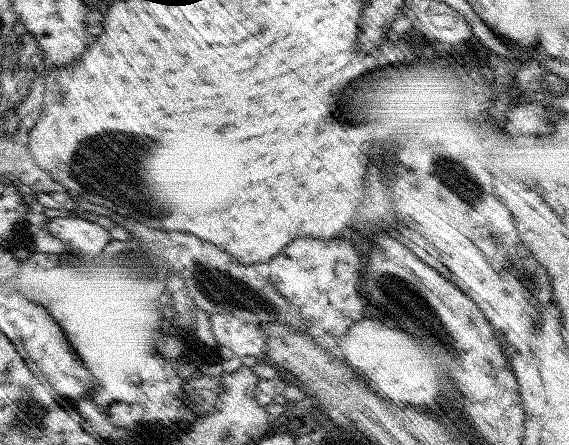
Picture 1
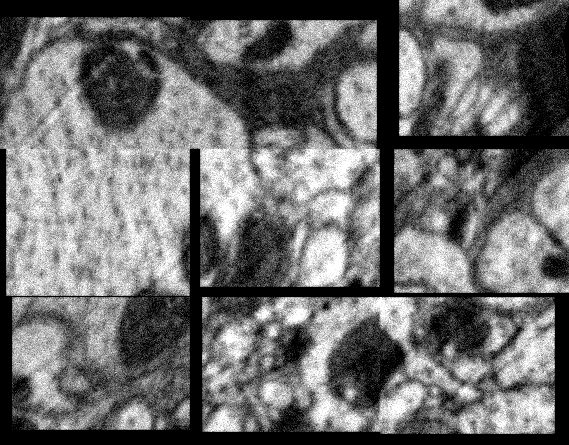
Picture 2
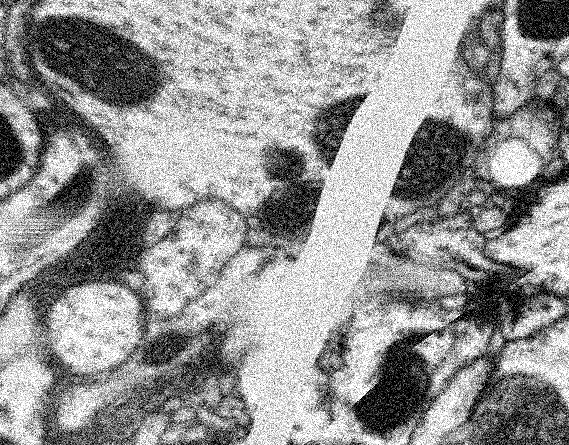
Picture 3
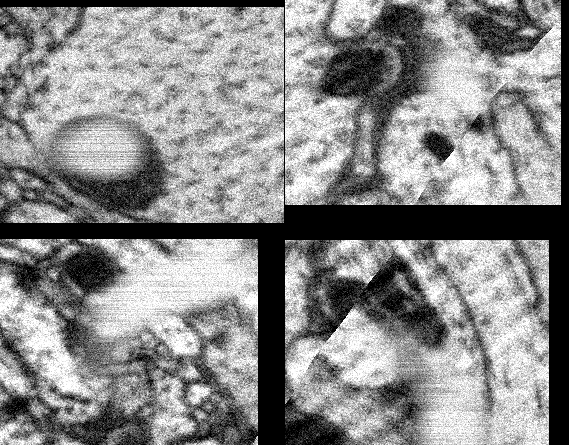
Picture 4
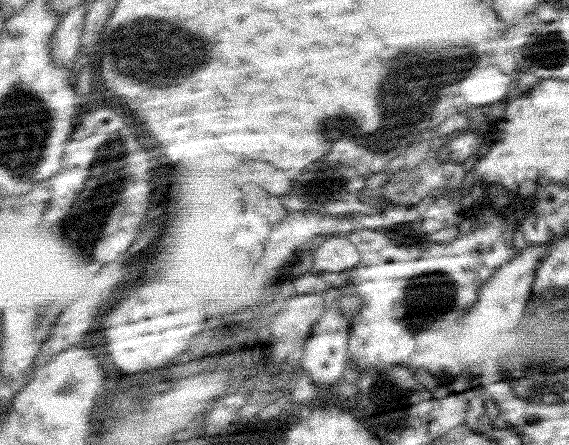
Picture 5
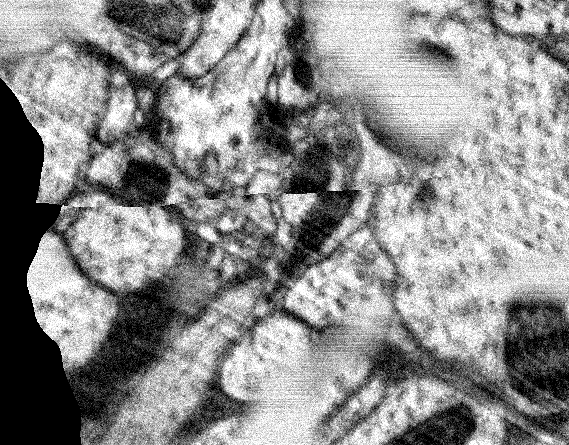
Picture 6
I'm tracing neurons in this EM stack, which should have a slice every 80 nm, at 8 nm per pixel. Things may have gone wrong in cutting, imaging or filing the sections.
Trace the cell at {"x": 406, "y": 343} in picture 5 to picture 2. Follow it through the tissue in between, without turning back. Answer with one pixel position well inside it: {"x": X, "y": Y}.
{"x": 377, "y": 342}

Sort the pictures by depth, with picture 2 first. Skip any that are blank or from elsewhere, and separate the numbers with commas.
2, 3, 5, 6, 1, 4

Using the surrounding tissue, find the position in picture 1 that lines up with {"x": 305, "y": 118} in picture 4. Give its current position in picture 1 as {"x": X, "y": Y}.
{"x": 311, "y": 149}

